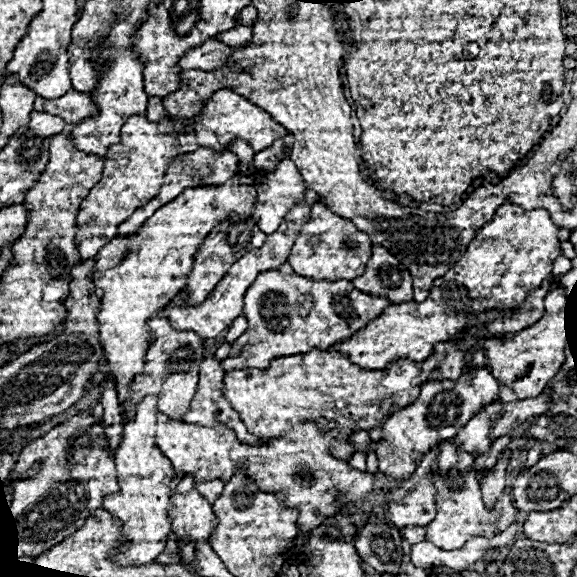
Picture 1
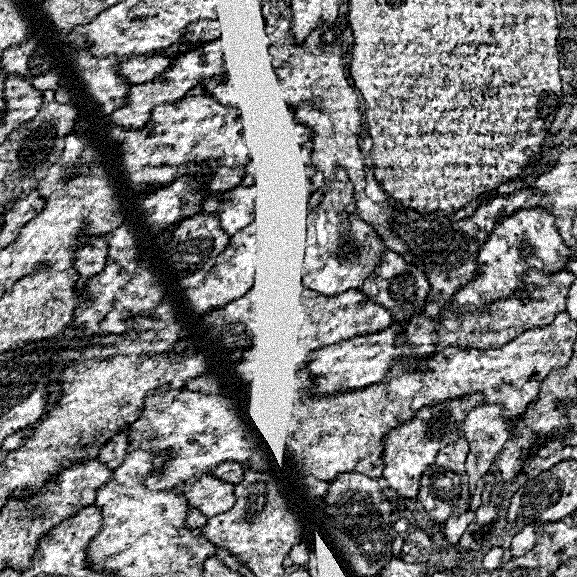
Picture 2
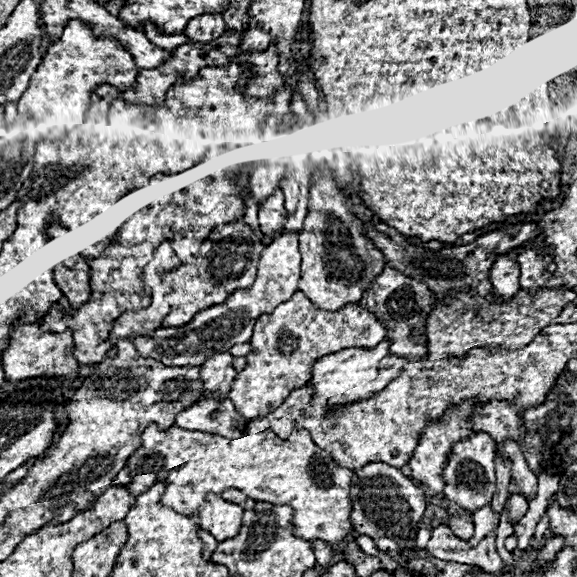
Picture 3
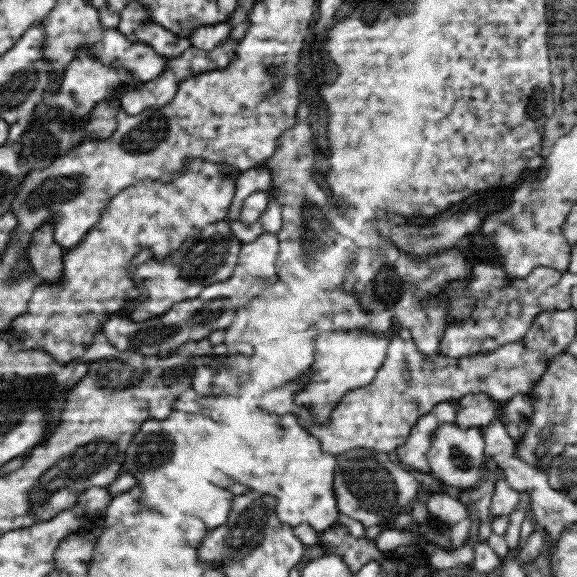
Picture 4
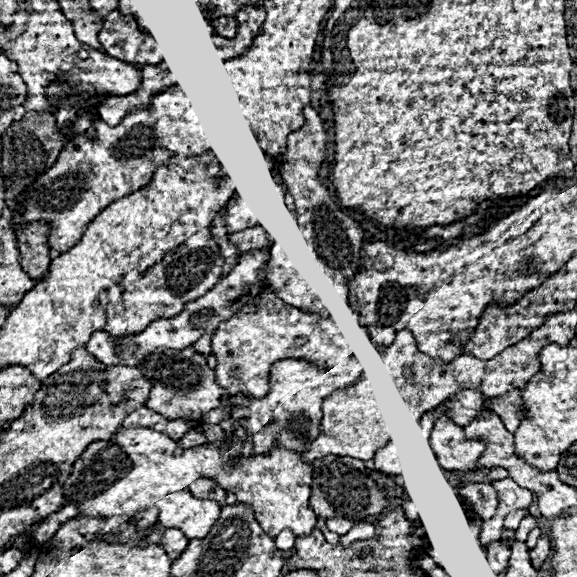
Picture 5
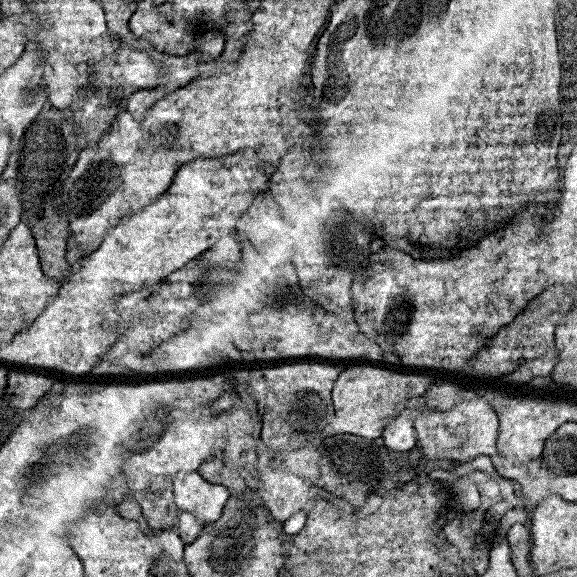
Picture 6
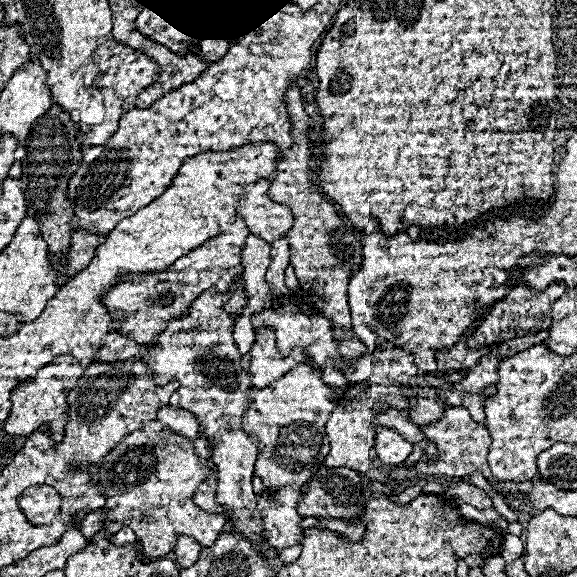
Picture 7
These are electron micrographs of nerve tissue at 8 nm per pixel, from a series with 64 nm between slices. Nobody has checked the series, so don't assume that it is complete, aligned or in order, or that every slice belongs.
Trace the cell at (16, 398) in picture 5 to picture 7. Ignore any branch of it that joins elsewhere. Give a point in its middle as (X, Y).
(38, 402)

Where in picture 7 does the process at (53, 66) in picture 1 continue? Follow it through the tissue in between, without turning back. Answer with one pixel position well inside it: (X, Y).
(26, 97)

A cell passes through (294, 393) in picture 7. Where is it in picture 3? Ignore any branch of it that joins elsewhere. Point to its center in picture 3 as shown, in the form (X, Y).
(340, 379)

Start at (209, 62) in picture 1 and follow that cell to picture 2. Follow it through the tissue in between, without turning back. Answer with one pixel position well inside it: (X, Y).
(142, 70)

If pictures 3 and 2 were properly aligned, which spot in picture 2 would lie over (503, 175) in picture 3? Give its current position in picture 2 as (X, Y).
(494, 148)

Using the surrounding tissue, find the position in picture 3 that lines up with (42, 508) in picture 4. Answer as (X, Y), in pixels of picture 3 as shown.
(61, 514)

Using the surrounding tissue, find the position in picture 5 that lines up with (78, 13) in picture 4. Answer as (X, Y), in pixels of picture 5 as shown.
(56, 26)

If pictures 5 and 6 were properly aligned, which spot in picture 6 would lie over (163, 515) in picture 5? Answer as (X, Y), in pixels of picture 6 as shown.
(178, 497)

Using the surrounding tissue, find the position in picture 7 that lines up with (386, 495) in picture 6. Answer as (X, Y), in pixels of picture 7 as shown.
(379, 507)

